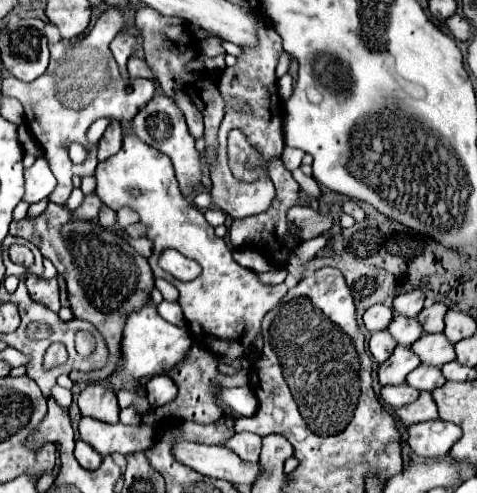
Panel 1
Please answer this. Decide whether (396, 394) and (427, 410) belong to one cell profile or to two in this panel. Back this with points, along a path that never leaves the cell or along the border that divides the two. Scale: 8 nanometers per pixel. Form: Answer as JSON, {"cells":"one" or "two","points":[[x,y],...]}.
{"cells":"two","points":[[392,411],[400,409],[401,407],[404,407],[405,405],[409,405],[409,403],[413,403],[413,401],[416,401],[419,398],[420,392]]}

